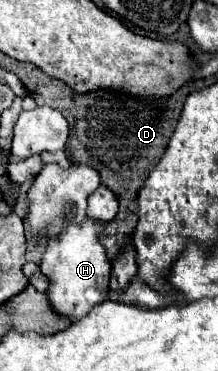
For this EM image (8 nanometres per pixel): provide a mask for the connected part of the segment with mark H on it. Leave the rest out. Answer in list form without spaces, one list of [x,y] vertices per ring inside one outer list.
[[[85,217],[83,223],[69,223],[57,237],[47,241],[41,259],[41,271],[49,277],[47,295],[51,305],[57,313],[71,317],[73,321],[81,319],[93,305],[107,299],[111,263],[107,259],[105,247],[101,245],[101,229],[103,223],[91,217]]]

